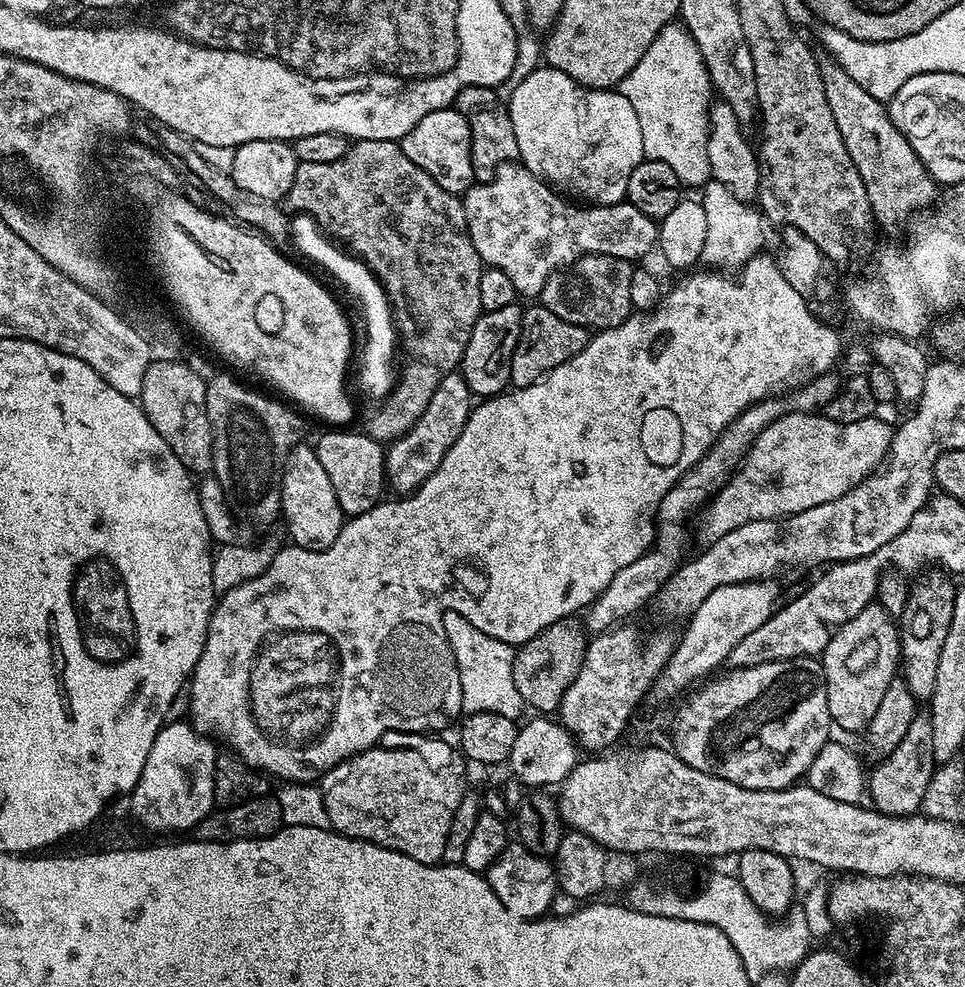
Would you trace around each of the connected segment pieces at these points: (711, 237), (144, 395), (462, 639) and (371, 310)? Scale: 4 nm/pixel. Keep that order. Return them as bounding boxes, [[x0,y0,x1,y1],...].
[[700,179,786,266],[139,359,212,451],[444,614,524,719],[290,213,398,389]]

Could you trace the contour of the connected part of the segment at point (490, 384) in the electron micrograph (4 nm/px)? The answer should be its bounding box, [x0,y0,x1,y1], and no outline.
[462,303,524,397]

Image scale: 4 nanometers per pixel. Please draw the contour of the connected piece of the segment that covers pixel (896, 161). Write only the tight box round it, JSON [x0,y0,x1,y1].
[816,54,938,232]

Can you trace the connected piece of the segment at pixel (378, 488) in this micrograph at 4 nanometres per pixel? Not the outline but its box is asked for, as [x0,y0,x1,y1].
[314,430,385,516]

